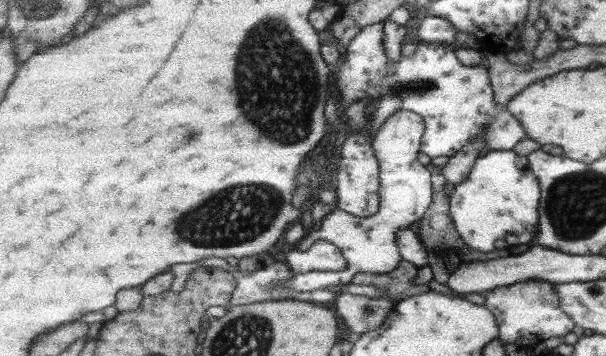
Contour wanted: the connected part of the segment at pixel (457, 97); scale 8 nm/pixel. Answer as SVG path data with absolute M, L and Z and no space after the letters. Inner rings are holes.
M383 22L363 28L349 44L345 63L339 66L337 76L333 77L333 80L337 80L333 86L337 88L337 92L333 95L337 96L338 106L343 105L347 108L353 102L363 100L367 107L371 105L374 108L372 116L369 116L370 126L367 128L371 136L375 136L380 131L383 123L392 114L402 110L412 110L423 117L426 124L421 152L433 158L455 156L476 138L485 140L487 151L513 150L519 142L528 138L523 123L508 107L496 104L494 87L487 68L481 65L475 67L461 65L455 56L454 45L439 45L438 43L421 43L411 57L402 57L399 62L390 62L386 53L386 43L383 42L383 34Z

